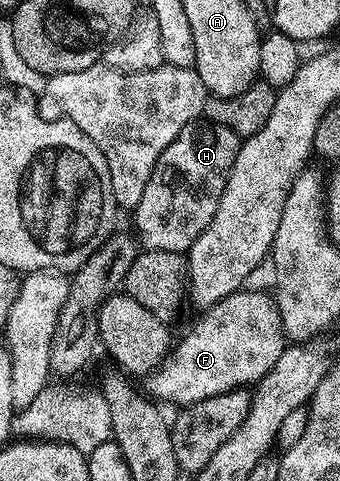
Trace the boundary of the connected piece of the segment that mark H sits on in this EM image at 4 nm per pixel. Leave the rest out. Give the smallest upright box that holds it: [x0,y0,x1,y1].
[131,119,242,254]

